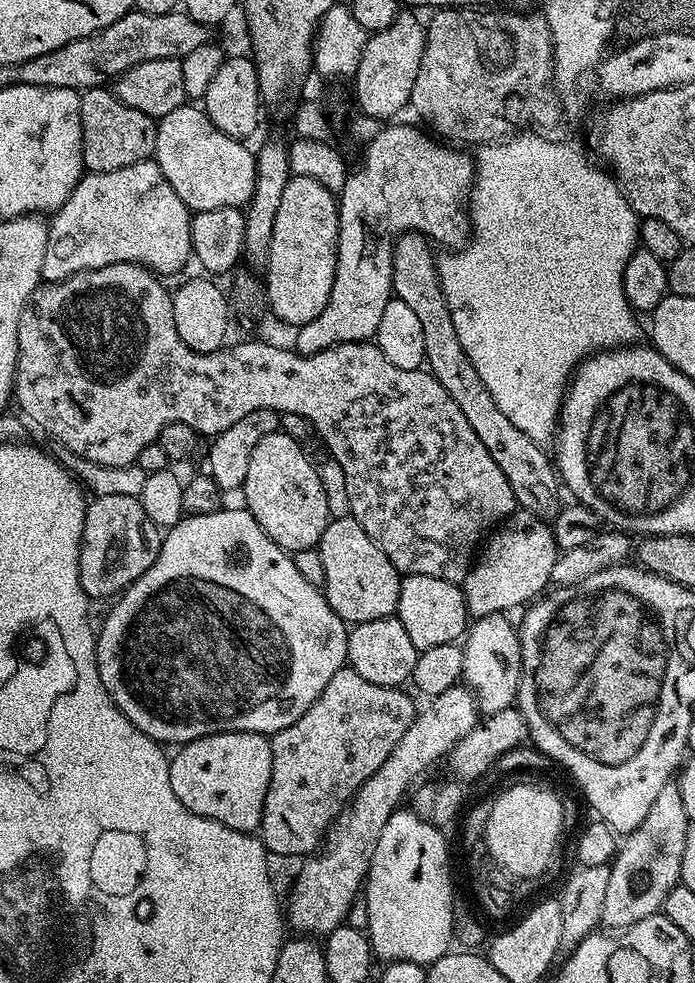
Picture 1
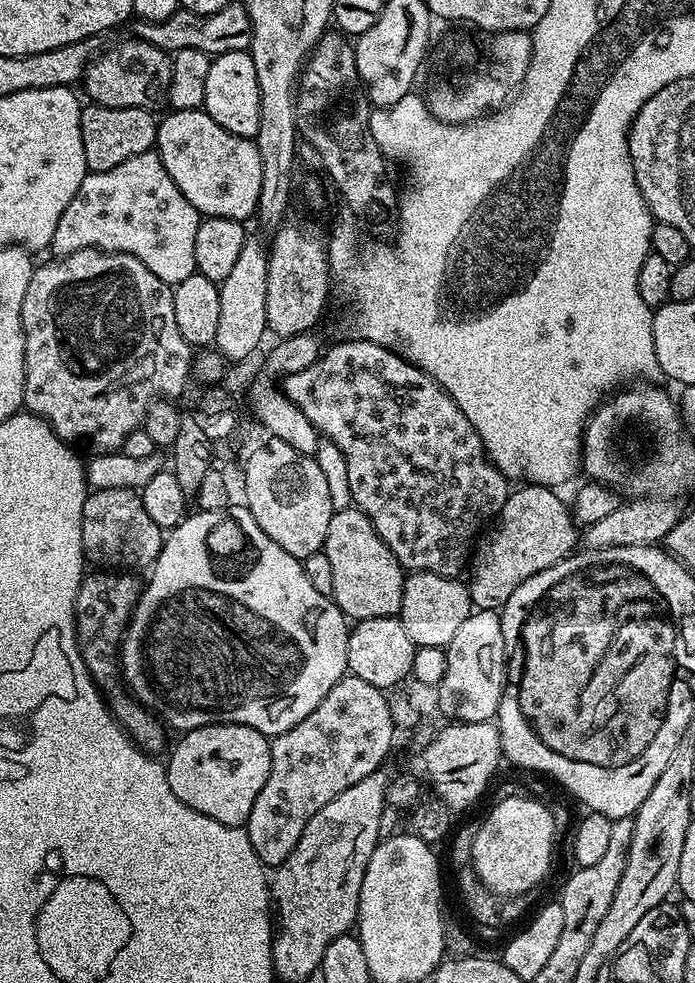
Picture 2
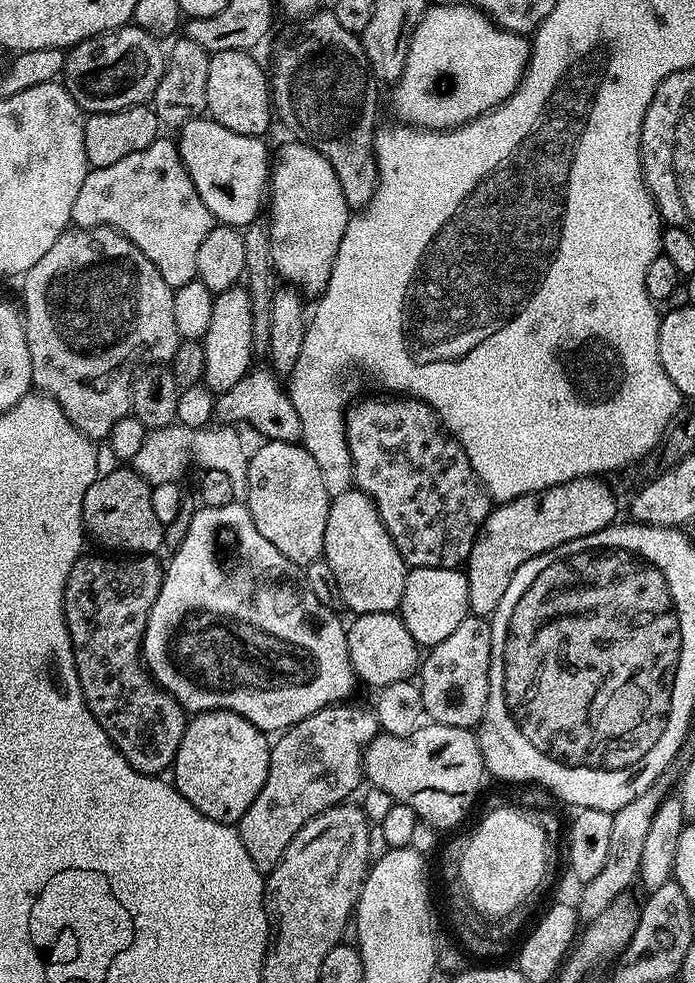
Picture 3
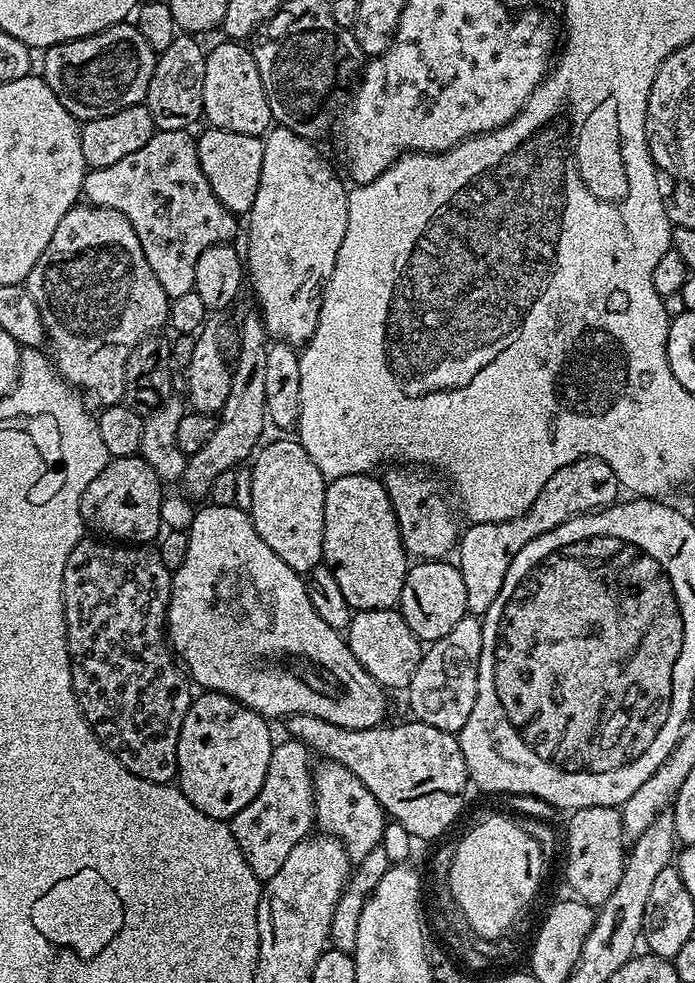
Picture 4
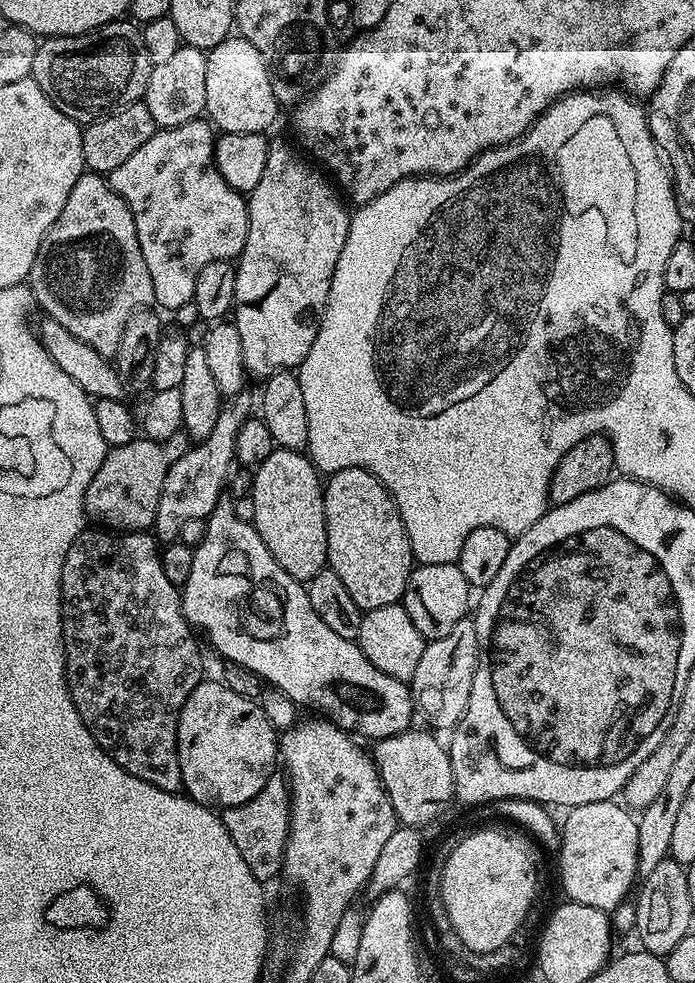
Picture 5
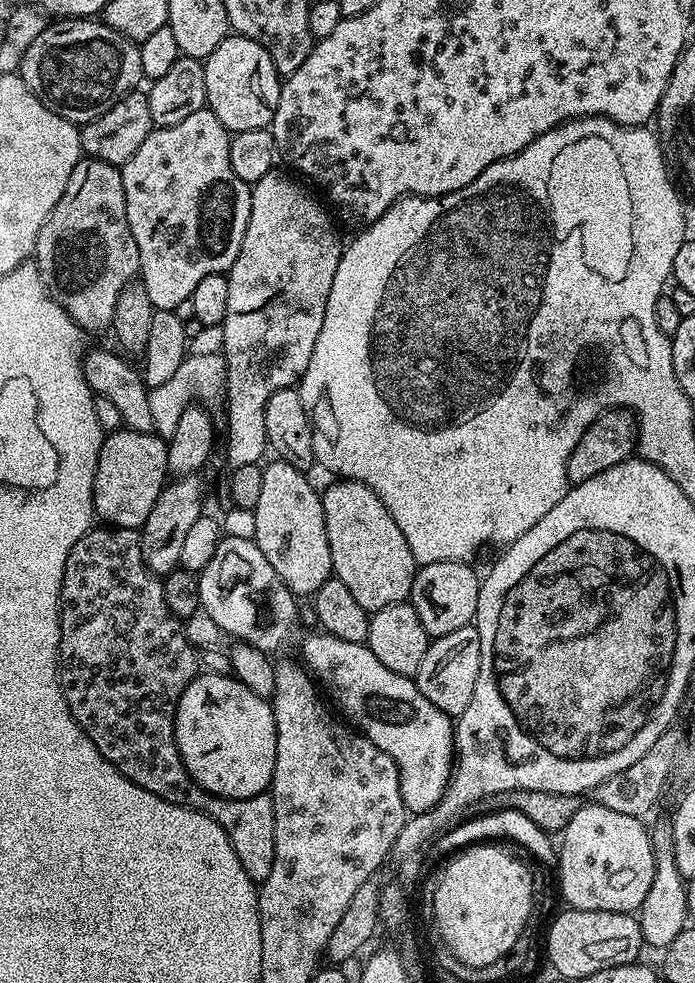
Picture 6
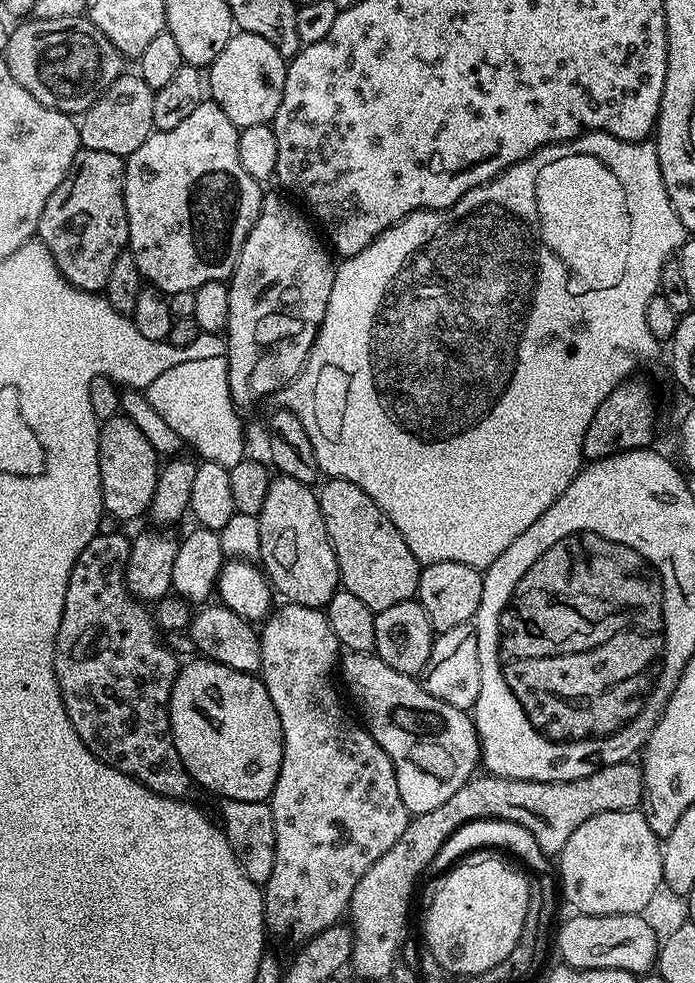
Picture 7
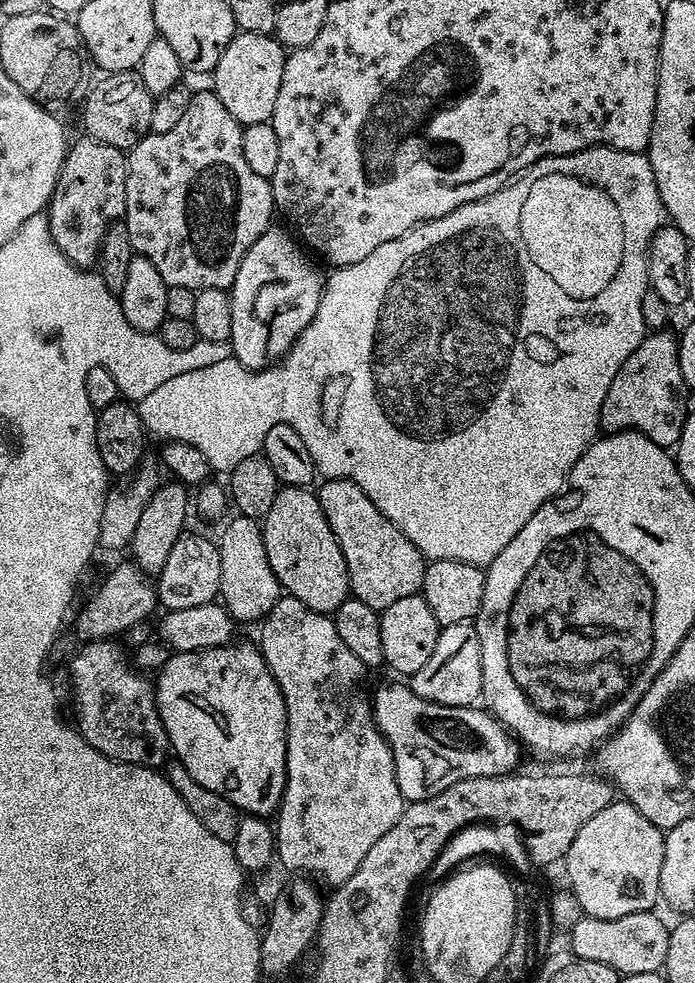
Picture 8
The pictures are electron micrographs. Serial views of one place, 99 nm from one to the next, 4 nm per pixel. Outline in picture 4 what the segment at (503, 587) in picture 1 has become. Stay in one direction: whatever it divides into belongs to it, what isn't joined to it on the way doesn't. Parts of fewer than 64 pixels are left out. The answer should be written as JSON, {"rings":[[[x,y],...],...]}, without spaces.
{"rings":[[[583,456],[558,470],[550,477],[550,482],[542,486],[542,494],[534,498],[530,510],[516,520],[506,522],[486,522],[485,524],[469,523],[463,529],[458,545],[458,567],[462,574],[462,582],[466,582],[466,606],[469,613],[483,614],[490,610],[494,598],[498,598],[498,590],[502,590],[502,582],[506,582],[506,570],[510,570],[510,562],[534,538],[554,530],[554,526],[562,526],[575,516],[583,516],[585,512],[595,512],[617,503],[622,489],[614,470],[602,462],[597,456]]]}

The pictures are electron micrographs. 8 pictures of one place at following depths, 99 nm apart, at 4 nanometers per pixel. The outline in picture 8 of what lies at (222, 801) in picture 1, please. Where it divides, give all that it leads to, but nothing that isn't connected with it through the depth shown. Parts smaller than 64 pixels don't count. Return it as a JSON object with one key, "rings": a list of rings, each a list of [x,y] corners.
{"rings":[[[233,642],[220,648],[207,648],[205,652],[172,654],[160,667],[154,687],[169,749],[186,766],[194,782],[228,799],[241,813],[271,817],[280,807],[288,777],[288,715],[282,690],[274,674],[270,674],[270,666],[259,647],[255,643]]]}

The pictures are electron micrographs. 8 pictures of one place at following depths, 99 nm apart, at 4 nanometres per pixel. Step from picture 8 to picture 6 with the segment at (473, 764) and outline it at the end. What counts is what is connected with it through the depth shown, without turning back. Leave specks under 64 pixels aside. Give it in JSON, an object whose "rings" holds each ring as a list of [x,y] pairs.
{"rings":[[[319,635],[305,638],[300,648],[304,655],[303,667],[325,689],[332,691],[335,707],[349,716],[347,719],[362,730],[363,736],[394,758],[400,771],[400,793],[409,813],[430,811],[444,797],[454,771],[453,717],[438,710],[438,706],[418,690],[413,677],[386,670],[386,666],[374,658],[367,643],[342,642],[342,638]]]}

